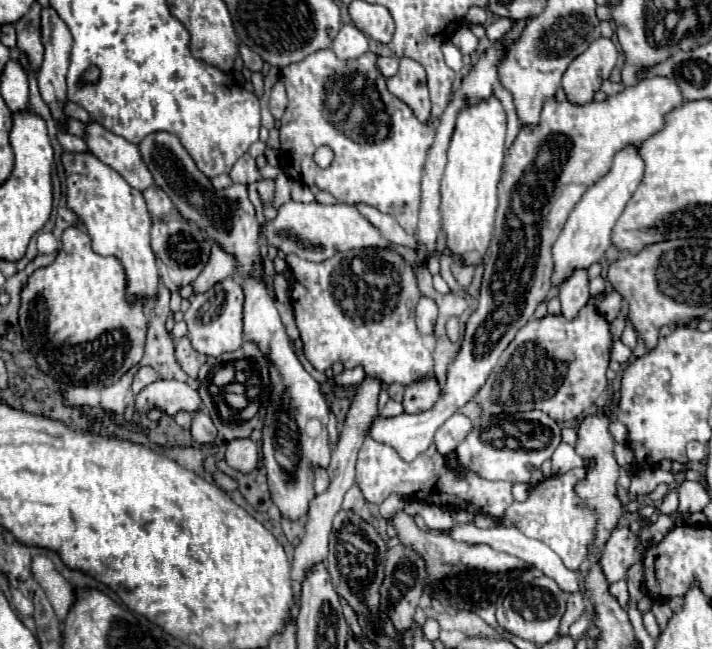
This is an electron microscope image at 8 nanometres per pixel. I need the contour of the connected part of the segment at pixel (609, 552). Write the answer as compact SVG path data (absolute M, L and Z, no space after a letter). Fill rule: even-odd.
M618 527L602 555L602 567L606 573L606 579L610 583L616 583L620 579L626 579L628 569L642 559L642 551L638 545L638 535L630 531L630 527Z

